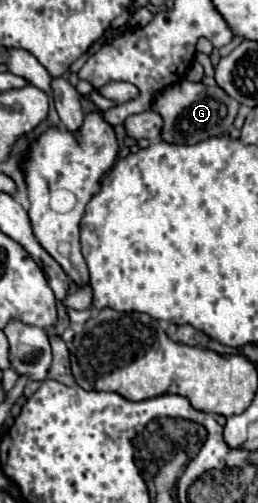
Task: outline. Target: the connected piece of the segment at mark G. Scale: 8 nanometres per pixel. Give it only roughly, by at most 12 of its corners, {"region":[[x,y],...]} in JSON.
{"region":[[179,81],[157,93],[161,141],[227,135],[239,101],[219,85]]}

